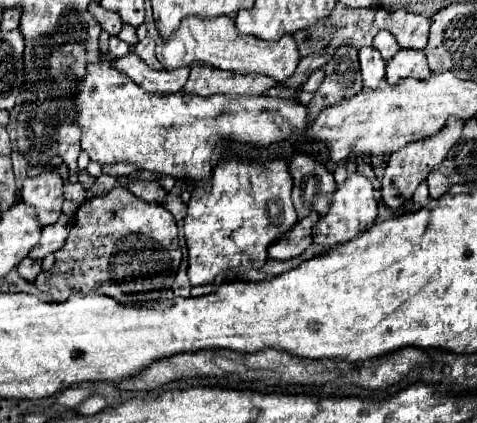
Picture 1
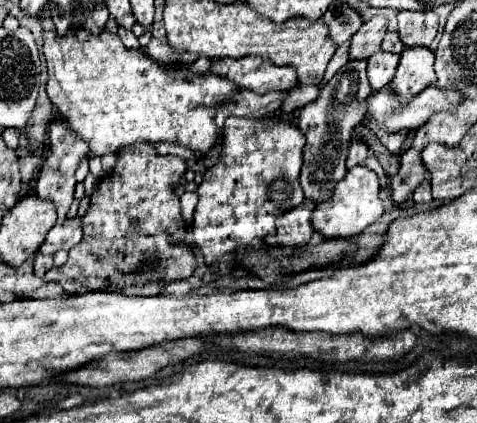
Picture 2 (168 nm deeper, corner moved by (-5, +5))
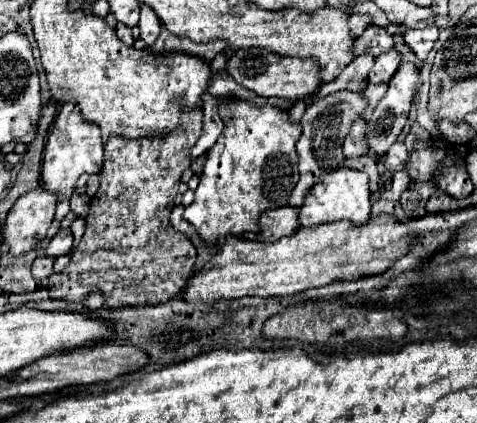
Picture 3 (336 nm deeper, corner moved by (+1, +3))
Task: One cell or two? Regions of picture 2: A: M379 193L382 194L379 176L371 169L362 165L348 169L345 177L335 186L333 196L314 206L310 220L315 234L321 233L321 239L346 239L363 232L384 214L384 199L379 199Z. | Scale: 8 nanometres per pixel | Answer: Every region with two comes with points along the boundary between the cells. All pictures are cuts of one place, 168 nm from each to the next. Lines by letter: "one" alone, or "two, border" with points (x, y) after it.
A: one

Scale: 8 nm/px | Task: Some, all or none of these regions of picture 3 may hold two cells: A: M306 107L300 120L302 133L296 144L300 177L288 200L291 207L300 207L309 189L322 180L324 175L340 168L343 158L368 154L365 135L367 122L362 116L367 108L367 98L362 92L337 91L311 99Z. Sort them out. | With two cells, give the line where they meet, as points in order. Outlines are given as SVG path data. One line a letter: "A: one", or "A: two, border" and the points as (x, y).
A: two, border (361, 116), (350, 125), (343, 139), (341, 152), (344, 157)

